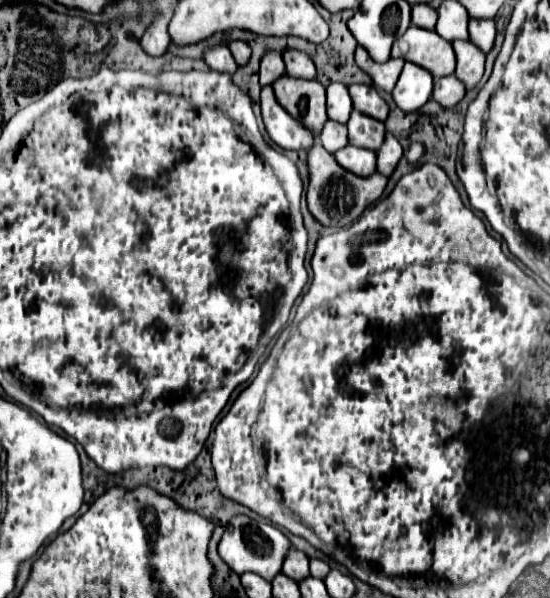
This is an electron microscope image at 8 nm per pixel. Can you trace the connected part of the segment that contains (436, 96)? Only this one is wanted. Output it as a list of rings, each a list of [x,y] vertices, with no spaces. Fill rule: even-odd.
[[[455,76],[435,78],[433,80],[433,100],[437,104],[443,104],[443,108],[453,108],[457,102],[461,102],[465,96],[465,86]]]

